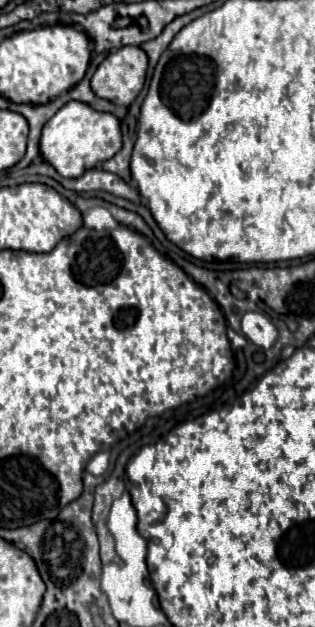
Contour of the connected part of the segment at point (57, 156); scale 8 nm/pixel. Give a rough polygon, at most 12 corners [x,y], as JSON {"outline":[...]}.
{"outline":[[66,103],[42,129],[40,153],[62,177],[112,159],[120,121]]}

